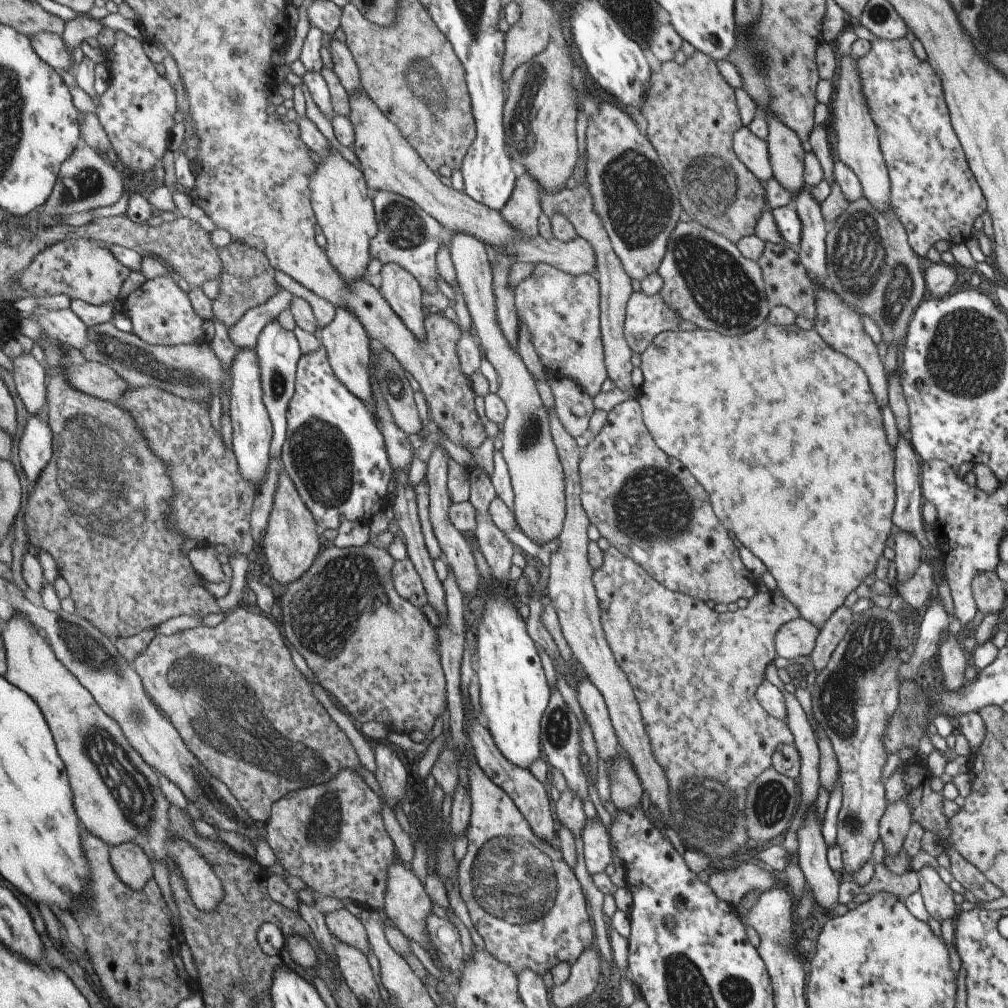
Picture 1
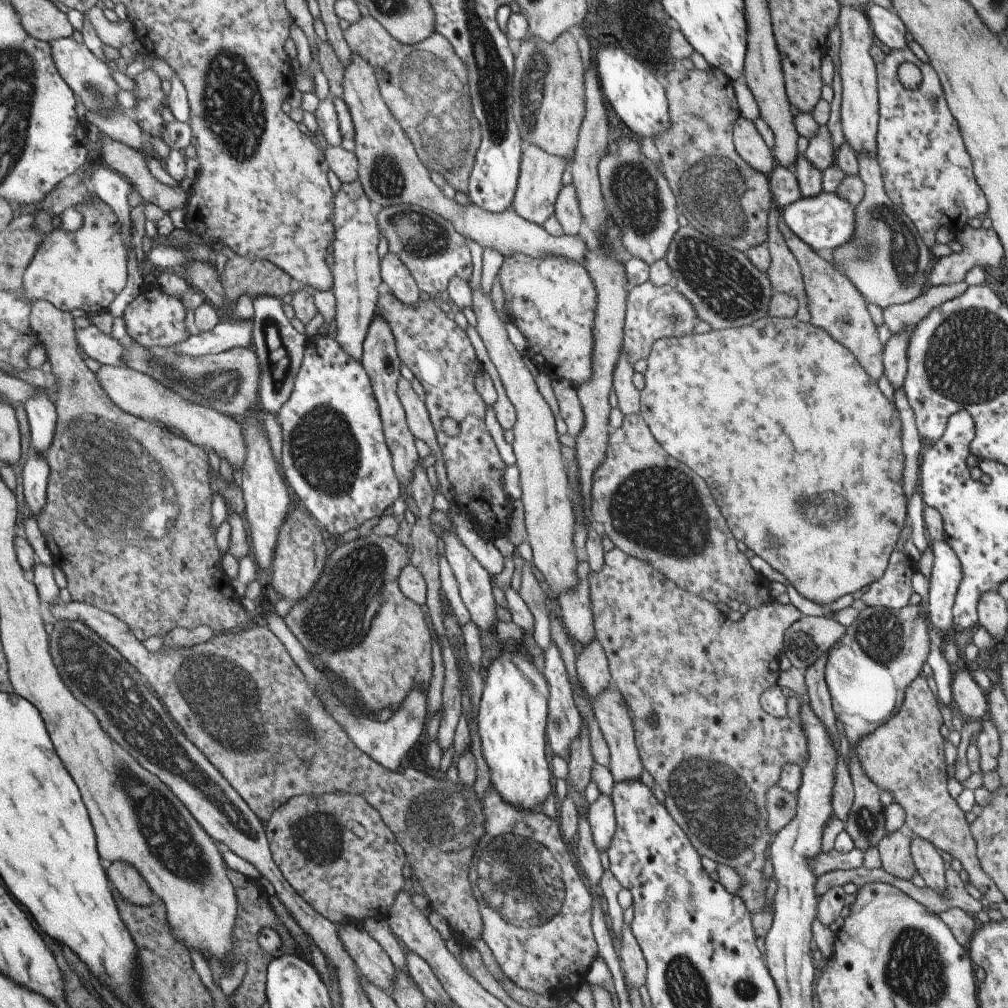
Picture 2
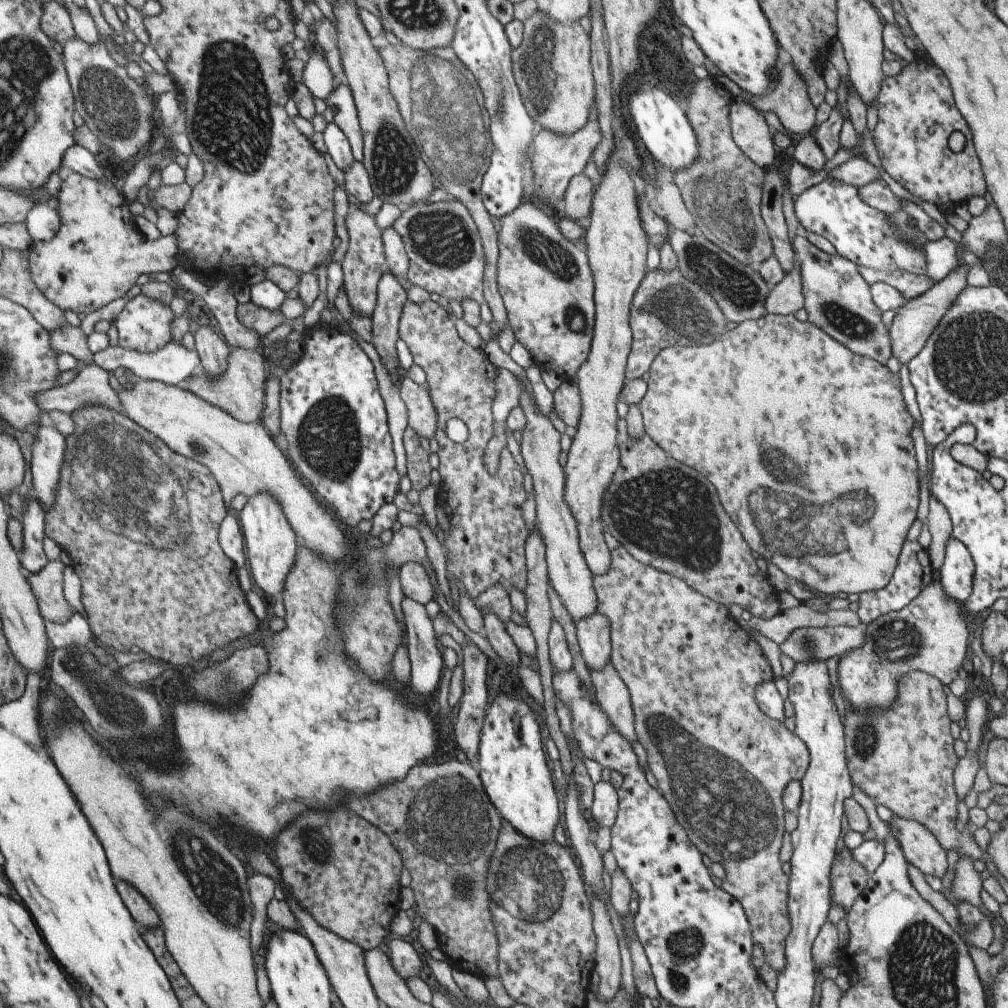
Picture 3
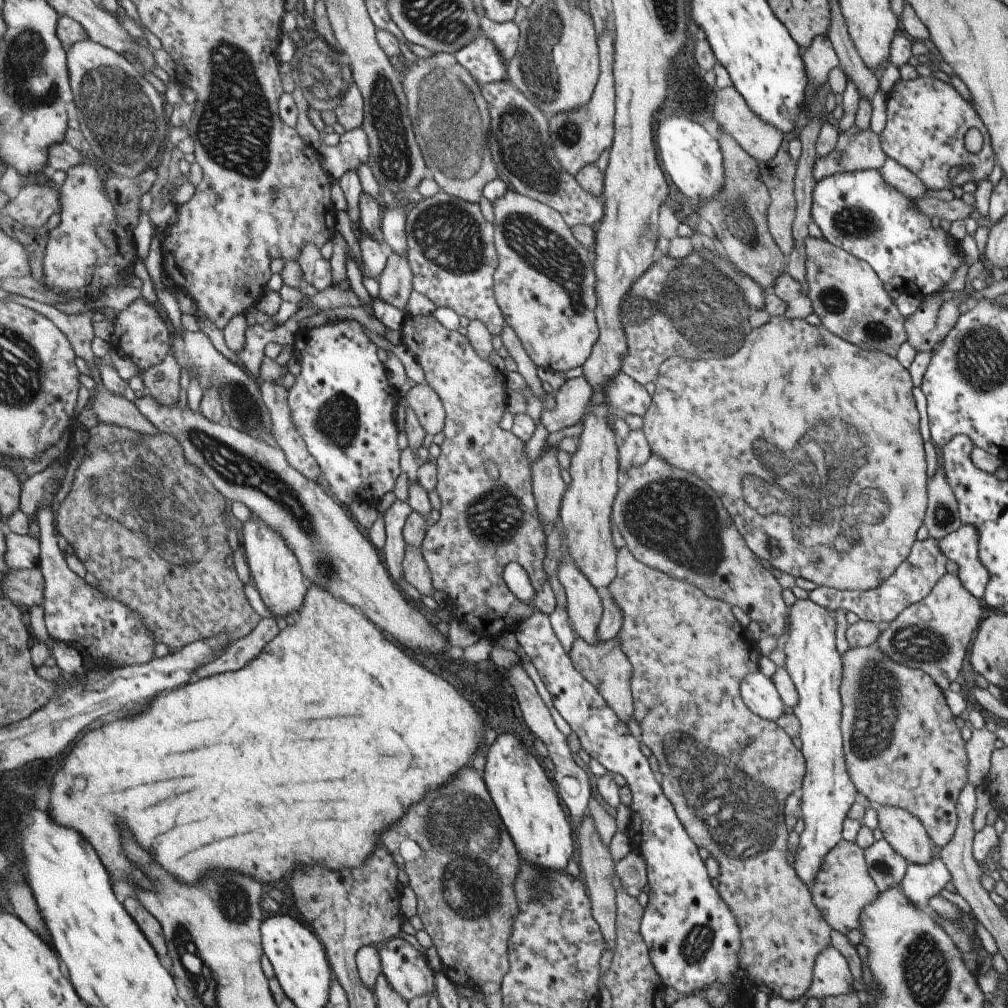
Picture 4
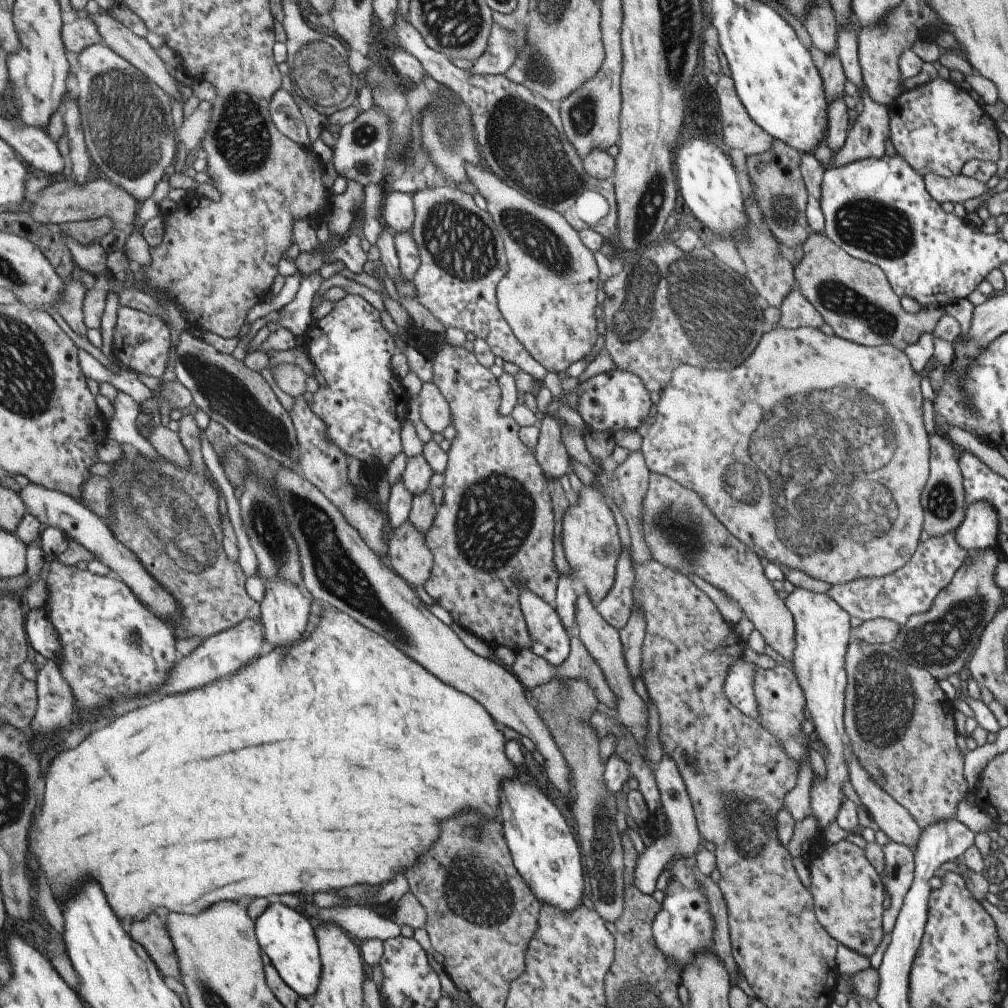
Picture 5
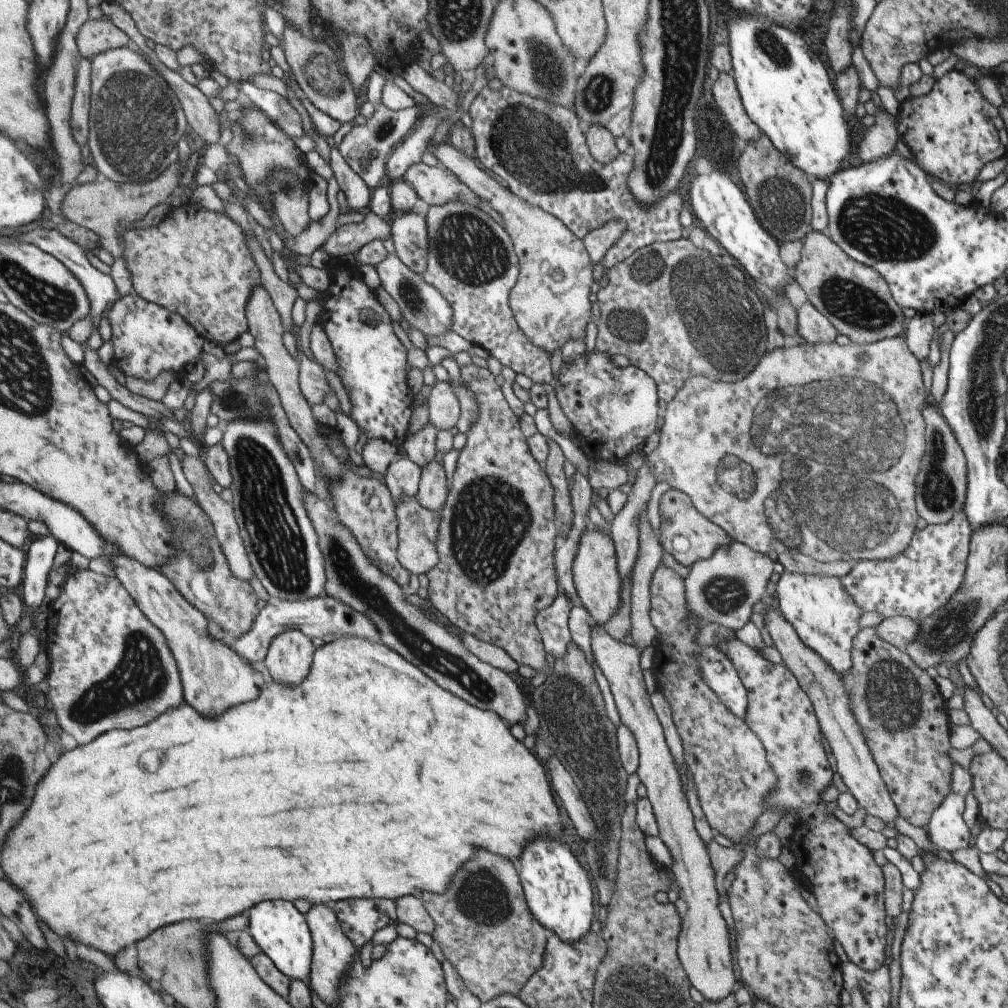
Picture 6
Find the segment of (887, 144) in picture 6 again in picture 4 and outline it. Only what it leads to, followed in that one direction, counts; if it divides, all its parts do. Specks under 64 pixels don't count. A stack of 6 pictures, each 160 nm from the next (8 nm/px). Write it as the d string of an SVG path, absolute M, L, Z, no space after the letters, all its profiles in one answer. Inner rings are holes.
M851 125L838 134L836 146L825 156L815 159L813 176L816 182L833 173L856 171L863 169L880 169L883 166L885 154L880 147L879 137L868 127L859 128Z

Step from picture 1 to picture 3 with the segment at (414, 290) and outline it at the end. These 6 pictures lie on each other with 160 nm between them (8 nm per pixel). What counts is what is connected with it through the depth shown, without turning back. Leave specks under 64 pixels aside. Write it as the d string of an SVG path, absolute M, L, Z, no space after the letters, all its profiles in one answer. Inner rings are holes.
M389 226L389 228L381 231L381 241L386 263L385 272L393 274L397 278L397 282L401 284L401 288L407 290L409 287L406 278L408 259L399 234Z

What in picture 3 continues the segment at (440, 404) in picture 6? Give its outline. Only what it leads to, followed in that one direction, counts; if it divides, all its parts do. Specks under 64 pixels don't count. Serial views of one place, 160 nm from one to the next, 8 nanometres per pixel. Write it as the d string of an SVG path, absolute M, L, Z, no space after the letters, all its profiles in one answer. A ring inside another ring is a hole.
M406 376L398 384L398 394L405 406L407 426L419 438L423 437L427 440L434 438L437 418L425 385L417 386Z

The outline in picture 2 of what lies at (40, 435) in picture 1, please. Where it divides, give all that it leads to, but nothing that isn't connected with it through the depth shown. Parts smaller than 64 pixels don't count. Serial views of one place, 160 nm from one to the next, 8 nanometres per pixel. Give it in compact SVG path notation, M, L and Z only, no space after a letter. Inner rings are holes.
M33 451L23 468L23 497L35 518L44 513L48 503L50 464L45 455Z

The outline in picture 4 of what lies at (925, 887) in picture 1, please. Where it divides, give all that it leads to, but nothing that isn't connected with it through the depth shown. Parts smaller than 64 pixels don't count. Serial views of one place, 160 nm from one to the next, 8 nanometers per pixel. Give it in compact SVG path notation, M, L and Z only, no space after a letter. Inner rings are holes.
M876 805L874 809L882 838L907 863L923 864L930 859L933 844L918 818L899 807Z

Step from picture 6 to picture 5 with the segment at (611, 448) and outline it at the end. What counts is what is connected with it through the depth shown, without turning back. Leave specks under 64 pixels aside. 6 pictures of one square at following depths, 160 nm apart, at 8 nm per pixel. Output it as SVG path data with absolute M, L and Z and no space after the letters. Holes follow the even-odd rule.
M613 368L604 373L583 379L576 388L576 405L574 409L582 418L588 429L602 433L613 434L617 430L635 430L637 426L646 423L651 415L653 404L649 401L649 392L638 376L632 372Z

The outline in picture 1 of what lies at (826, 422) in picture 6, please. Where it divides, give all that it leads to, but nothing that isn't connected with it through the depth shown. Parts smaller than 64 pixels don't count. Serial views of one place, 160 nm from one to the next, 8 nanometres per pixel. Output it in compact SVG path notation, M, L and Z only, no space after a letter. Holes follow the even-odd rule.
M766 320L761 322L759 326L756 326L753 330L748 330L745 334L735 335L729 337L728 335L722 335L718 332L707 330L707 329L695 329L691 331L661 331L656 334L652 341L647 345L647 348L640 354L640 365L638 366L642 372L642 383L635 396L636 401L639 403L640 411L642 414L642 421L645 428L649 431L652 436L653 442L671 458L679 460L691 474L693 478L705 488L705 492L709 494L709 502L712 508L713 514L718 518L718 521L723 525L723 528L729 534L733 532L733 536L739 540L739 542L758 558L767 569L767 572L771 574L776 582L776 587L781 591L781 594L798 610L801 618L807 619L814 625L820 627L828 618L831 613L843 605L845 596L855 590L858 584L862 581L870 580L870 575L875 570L875 564L877 560L881 558L883 548L892 542L890 516L894 507L894 450L890 447L887 442L886 434L882 425L882 414L878 404L875 402L872 390L868 385L865 373L859 365L856 365L850 358L847 358L844 354L839 351L833 350L818 334L814 328L809 330L803 330L798 328L794 323L781 326L772 325Z

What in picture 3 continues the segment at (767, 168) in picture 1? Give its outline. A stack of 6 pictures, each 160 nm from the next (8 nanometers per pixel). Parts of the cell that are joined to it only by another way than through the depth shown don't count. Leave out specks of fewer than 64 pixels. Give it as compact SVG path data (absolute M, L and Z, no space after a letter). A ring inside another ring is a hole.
M732 97L729 123L733 143L740 152L759 168L773 165L775 148L771 140L772 129L767 126L762 114L739 97Z

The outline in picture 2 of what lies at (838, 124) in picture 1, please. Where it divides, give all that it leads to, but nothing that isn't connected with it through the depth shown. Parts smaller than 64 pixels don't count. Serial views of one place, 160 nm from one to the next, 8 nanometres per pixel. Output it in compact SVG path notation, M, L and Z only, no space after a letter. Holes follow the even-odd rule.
M840 5L838 8L838 22L840 47L840 83L842 84L842 93L840 100L840 123L842 124L842 135L848 142L848 145L857 153L861 151L876 152L876 128L878 127L878 94L876 85L876 68L869 55L869 48L873 44L873 31L870 22L865 16L863 8L850 7L849 5Z

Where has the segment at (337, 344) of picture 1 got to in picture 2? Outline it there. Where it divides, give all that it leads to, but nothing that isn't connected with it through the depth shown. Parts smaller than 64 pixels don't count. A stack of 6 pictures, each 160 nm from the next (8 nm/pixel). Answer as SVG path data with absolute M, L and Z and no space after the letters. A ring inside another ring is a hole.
M351 181L341 184L341 189L334 194L332 210L333 266L331 266L332 286L330 291L336 300L334 339L347 354L360 362L362 342L368 326L376 312L378 299L377 286L380 279L380 259L377 255L378 229L372 204L363 192L360 182Z

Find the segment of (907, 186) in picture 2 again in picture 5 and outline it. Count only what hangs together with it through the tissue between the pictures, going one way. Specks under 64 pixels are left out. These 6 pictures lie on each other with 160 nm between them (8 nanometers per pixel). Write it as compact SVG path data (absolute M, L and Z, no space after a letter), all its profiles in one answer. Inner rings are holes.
M934 79L911 90L903 90L894 102L887 106L889 115L889 134L893 150L919 176L931 173L949 178L959 175L967 160L990 160L999 158L998 131L991 117L984 111L981 101L964 85L957 85L949 79Z

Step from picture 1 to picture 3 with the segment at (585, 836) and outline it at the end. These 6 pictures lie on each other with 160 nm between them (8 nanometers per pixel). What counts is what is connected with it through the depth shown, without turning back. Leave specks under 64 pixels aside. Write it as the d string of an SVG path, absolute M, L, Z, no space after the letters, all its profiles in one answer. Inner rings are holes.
M597 782L593 786L591 812L599 827L611 828L618 810L616 791L607 782Z

